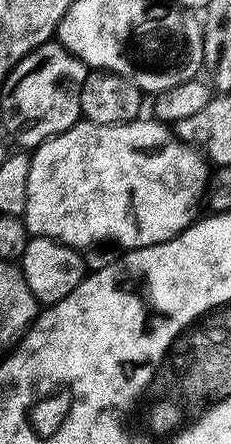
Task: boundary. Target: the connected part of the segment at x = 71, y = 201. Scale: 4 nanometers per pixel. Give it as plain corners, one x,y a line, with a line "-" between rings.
138,117
131,123
115,125
79,121
71,129
52,135
32,152
25,228
30,236
54,239
78,249
102,239
111,239
125,249
166,243
194,223
197,203
199,207
207,182
205,167
206,160
198,152
181,142
166,124
152,118

